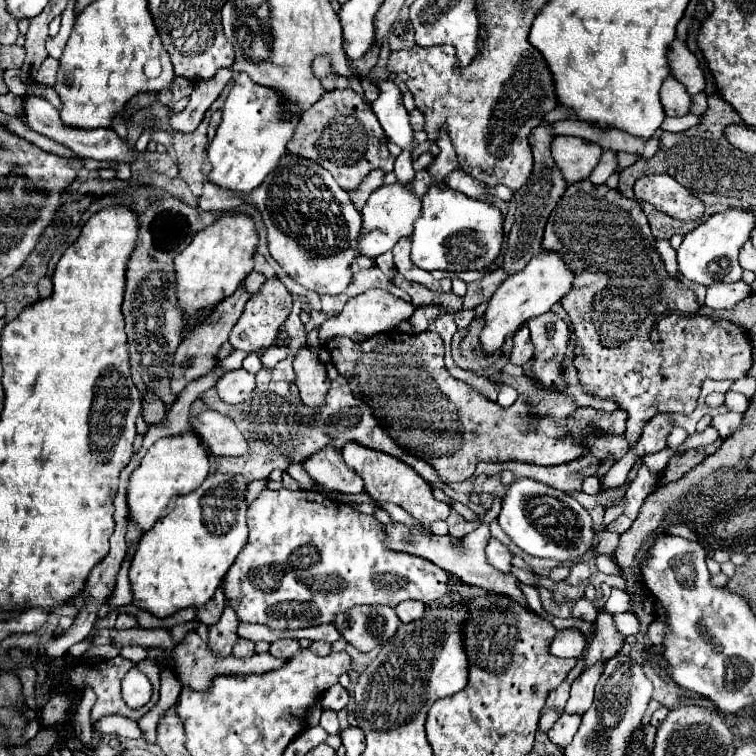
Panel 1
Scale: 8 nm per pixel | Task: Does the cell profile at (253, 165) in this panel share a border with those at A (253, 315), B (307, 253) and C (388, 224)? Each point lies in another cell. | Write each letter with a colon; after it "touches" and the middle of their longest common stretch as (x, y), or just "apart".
A: apart
B: touches (265, 177)
C: apart

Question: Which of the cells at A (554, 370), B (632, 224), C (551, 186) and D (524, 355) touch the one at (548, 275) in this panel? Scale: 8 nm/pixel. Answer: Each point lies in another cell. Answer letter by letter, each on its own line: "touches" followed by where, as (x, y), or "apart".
A: touches (537, 316)
B: touches (567, 266)
C: touches (526, 264)
D: touches (518, 330)

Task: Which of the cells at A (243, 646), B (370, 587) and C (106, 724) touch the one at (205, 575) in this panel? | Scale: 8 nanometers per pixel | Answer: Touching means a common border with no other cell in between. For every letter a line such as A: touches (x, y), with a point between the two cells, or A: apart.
A: apart
B: touches (242, 548)
C: apart

